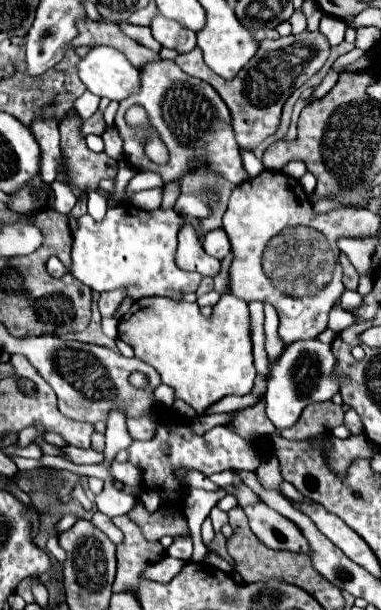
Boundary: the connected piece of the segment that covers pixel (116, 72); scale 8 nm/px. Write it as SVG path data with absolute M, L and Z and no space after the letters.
M94 46L78 62L82 84L96 96L124 100L140 88L138 70L128 64L128 58L110 46Z

